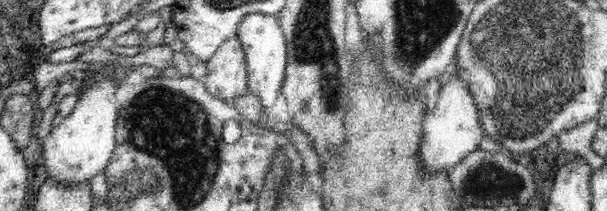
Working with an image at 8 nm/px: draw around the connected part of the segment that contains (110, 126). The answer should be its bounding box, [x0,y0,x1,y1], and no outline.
[42,77,120,185]

